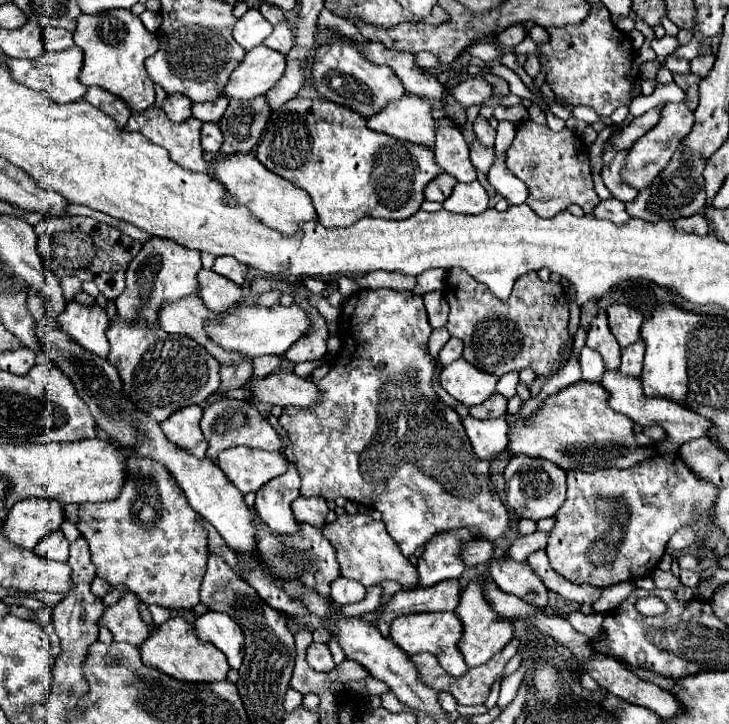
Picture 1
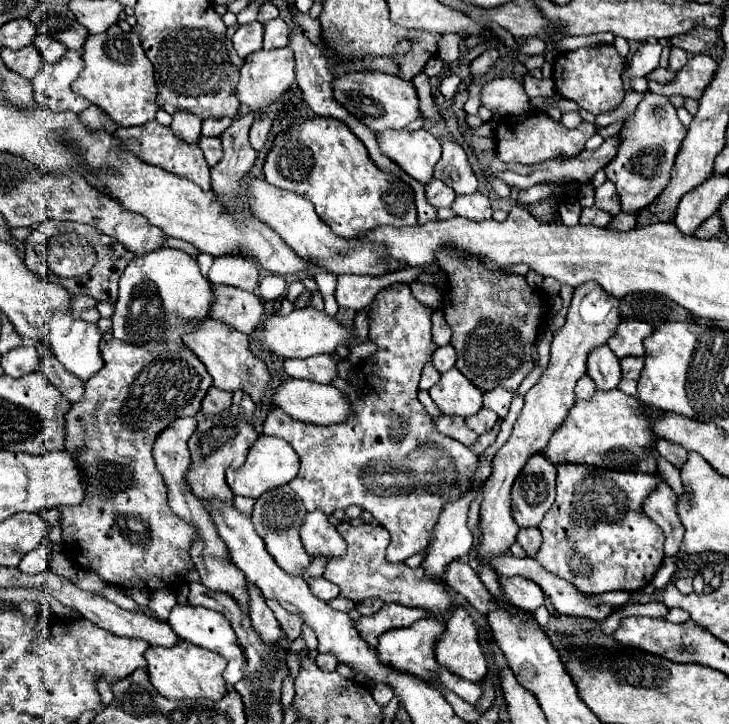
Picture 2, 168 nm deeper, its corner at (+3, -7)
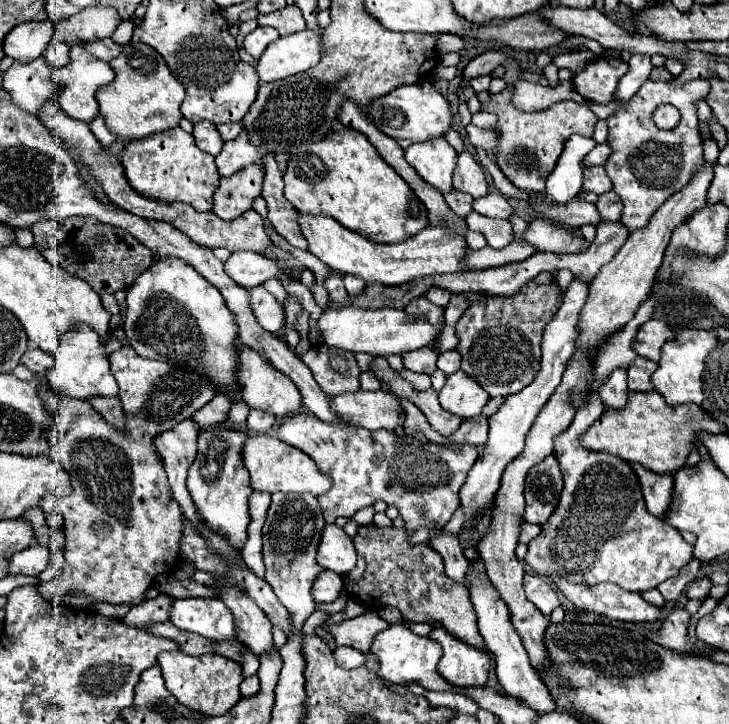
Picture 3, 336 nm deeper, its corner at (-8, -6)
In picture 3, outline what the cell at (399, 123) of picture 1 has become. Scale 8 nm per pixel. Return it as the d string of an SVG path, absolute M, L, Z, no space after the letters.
M445 139L409 145L405 149L405 159L417 175L437 191L447 193L453 189L451 177L455 171L457 153Z

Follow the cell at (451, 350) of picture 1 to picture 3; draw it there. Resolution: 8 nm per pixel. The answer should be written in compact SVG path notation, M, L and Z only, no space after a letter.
M455 349L441 353L439 359L437 359L437 369L441 369L445 375L455 373L459 369L459 365L461 365L461 357L459 357L459 353Z

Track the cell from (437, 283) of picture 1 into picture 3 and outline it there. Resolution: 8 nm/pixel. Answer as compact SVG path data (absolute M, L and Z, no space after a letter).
M431 287L427 293L425 293L425 297L433 303L433 305L439 305L439 307L447 307L447 303L449 303L449 297L451 297L451 293L447 291L447 289L441 289L441 287Z

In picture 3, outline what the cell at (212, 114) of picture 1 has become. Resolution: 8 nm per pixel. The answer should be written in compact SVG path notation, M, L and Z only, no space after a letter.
M223 123L223 125L217 125L217 131L225 141L231 141L241 133L241 123Z

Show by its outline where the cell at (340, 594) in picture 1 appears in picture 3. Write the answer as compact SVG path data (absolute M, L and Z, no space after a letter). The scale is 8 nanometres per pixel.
M323 571L315 583L313 583L313 589L311 589L311 595L313 595L313 601L317 605L323 605L323 603L333 603L337 597L339 597L339 591L341 591L341 577L333 571Z

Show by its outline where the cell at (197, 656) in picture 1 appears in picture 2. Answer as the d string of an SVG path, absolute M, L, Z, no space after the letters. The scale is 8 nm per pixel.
M178 640L178 644L174 644L172 648L148 648L144 658L148 662L146 670L152 686L168 700L180 700L180 698L220 700L226 694L226 680L222 676L226 660L216 652L194 646L188 640Z

